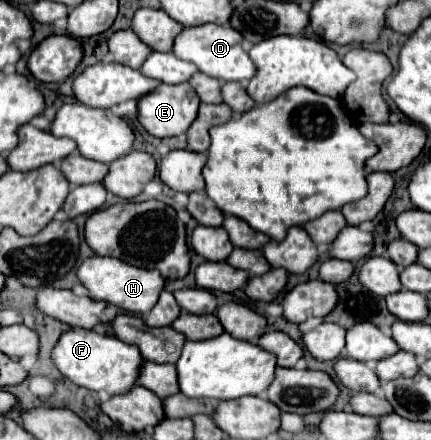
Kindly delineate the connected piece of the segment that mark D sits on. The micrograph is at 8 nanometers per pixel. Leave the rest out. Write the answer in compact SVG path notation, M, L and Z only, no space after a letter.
M201 24L201 26L191 26L191 28L183 28L177 36L175 36L175 42L173 42L173 54L181 60L187 60L187 62L193 62L199 72L211 76L211 78L217 78L221 82L229 82L229 80L235 80L235 82L241 82L241 84L247 84L253 74L255 74L255 66L253 62L249 60L247 52L243 50L243 36L233 30L231 26L221 26L221 24Z

